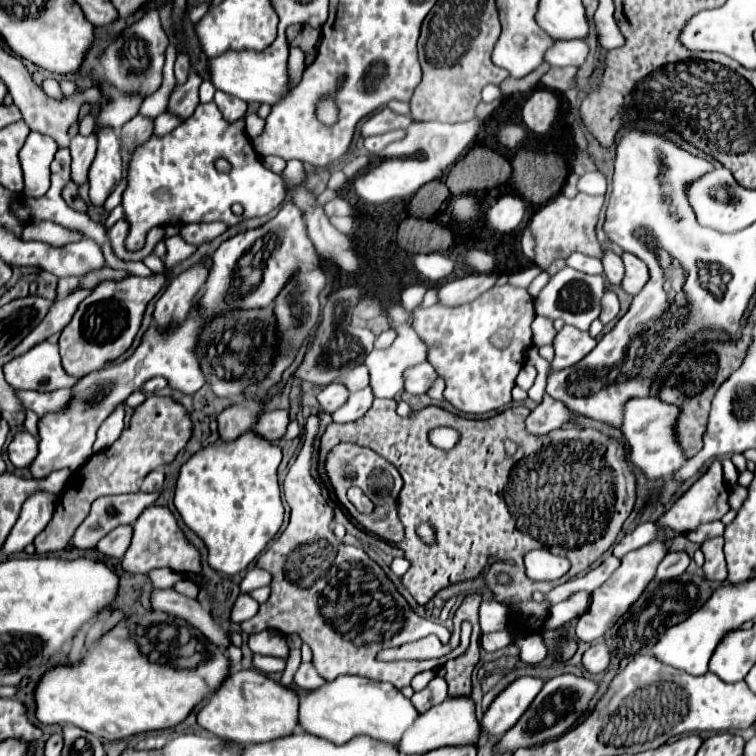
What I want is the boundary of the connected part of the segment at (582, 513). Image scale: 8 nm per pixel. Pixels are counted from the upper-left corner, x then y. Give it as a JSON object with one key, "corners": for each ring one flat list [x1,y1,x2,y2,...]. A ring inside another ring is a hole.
{"corners":[[374,400,372,408,356,422,348,424,328,424,324,436,322,436,322,448,320,456,326,456,328,450,332,450,340,442,352,442,358,446,366,446,386,458,396,470,400,472,404,480,404,488,396,500,398,516,406,528,406,538,398,544,398,548,404,550,404,556,412,562,412,568,402,576,404,586,410,590,410,594,416,598,418,604,426,604,432,600,436,592,442,588,448,588,456,582,466,582,482,575,488,558,514,558,512,562,496,562,490,566,486,582,490,592,502,602,506,600,508,606,512,606,514,614,526,616,526,628,530,632,536,632,542,628,542,622,548,614,548,604,536,604,532,602,532,592,550,592,554,586,564,584,566,580,574,578,582,570,586,570,592,562,596,562,618,538,618,532,622,530,624,520,634,508,634,476,630,468,624,462,624,452,620,444,610,442,594,428,586,430,554,430,546,436,532,436,524,428,524,420,528,416,528,408,508,408,492,418,486,420,468,420,460,418,456,414,450,414,442,408,428,406,420,412,414,412,412,418,400,418,396,414,396,400],[436,426,450,426,460,430,460,442,452,450,438,450,432,444,428,444,428,430],[504,440,512,440,518,450,512,458,506,458,504,452],[522,460,522,476,512,480,512,470],[422,520,430,520,436,528,436,544,426,546,416,536,416,526],[534,548,546,548,552,554,564,556,570,560,570,570,566,576,552,580,552,582,534,582,528,580,522,570,522,554,534,550],[506,572,510,576,508,584,498,584,498,574]]}

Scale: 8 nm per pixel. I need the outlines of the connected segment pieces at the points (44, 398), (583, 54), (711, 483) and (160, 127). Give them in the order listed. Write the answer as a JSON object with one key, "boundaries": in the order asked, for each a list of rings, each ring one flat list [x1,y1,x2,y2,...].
{"boundaries":[[[16,390,16,398,24,408,32,408,38,416,50,410,60,410,68,398,70,390,54,390,54,392,32,392,32,390]],[[556,40,546,56,550,66,576,66,580,68,588,58,588,44,584,40]],[[714,460,710,468,680,496,680,500,676,500,670,510,662,512,654,524,658,524,660,528,672,528,676,534,688,534,696,530,700,524,720,520,728,510,730,510,728,488,722,480,722,464,720,460]],[[166,110,166,112,162,112,162,114,154,120,154,134,168,134,168,132,172,132,174,128,178,128,182,122,184,122,182,116]]]}

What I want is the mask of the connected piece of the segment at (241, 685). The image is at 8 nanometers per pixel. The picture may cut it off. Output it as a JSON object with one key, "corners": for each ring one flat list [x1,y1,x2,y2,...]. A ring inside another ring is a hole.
{"corners":[[238,670,220,686,218,694,206,702,198,712,198,724,210,730,214,736,242,742,242,744,260,744,276,738,292,736,300,730,298,720,300,698,292,688,282,686,280,682,264,676,256,670]]}

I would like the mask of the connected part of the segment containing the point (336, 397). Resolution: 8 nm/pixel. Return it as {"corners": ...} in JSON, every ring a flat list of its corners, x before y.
{"corners":[[332,382,318,394,318,402,324,412,332,414,348,400,348,396,350,396,350,390,346,390,346,386,342,386,342,382]]}

